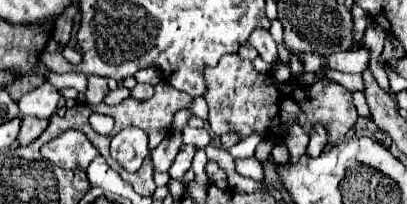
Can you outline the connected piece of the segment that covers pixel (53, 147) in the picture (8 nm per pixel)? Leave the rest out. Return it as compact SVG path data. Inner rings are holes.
M67 129L41 147L41 155L63 169L85 169L99 155L97 147L77 129Z

